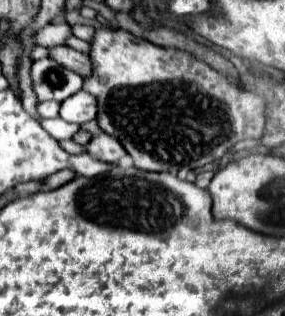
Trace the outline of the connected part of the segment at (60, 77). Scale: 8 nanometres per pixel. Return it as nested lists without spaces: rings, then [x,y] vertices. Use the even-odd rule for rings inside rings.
[[[37,60],[31,68],[31,78],[39,100],[59,100],[63,102],[71,94],[83,88],[83,78],[73,70],[61,68],[55,60]]]

